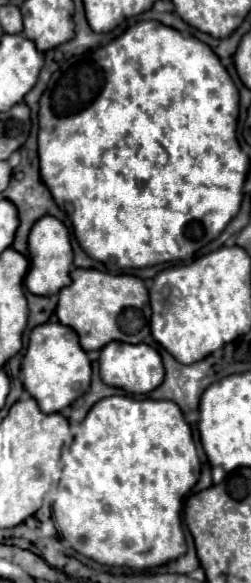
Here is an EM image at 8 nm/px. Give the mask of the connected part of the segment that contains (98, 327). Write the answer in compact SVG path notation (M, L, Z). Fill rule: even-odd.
M76 268L70 272L72 284L62 288L56 316L60 324L70 326L78 332L80 344L84 350L100 350L112 340L128 342L128 344L138 344L148 336L148 328L140 330L138 334L124 334L118 326L118 316L124 308L138 308L142 312L150 312L148 308L148 290L144 282L136 276L130 274L108 274L108 272L98 272L98 270L86 270L86 268Z

